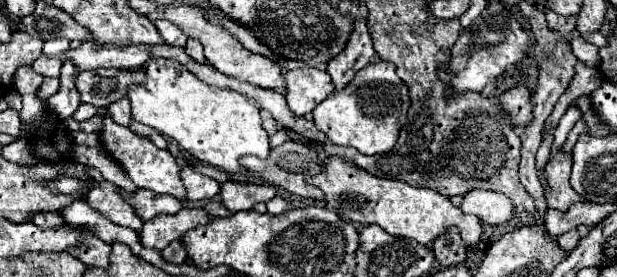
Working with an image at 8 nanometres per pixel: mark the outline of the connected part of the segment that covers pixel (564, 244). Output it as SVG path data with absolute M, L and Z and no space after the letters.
M570 230L566 234L557 237L560 248L567 252L571 251L579 242L580 235L577 230Z

